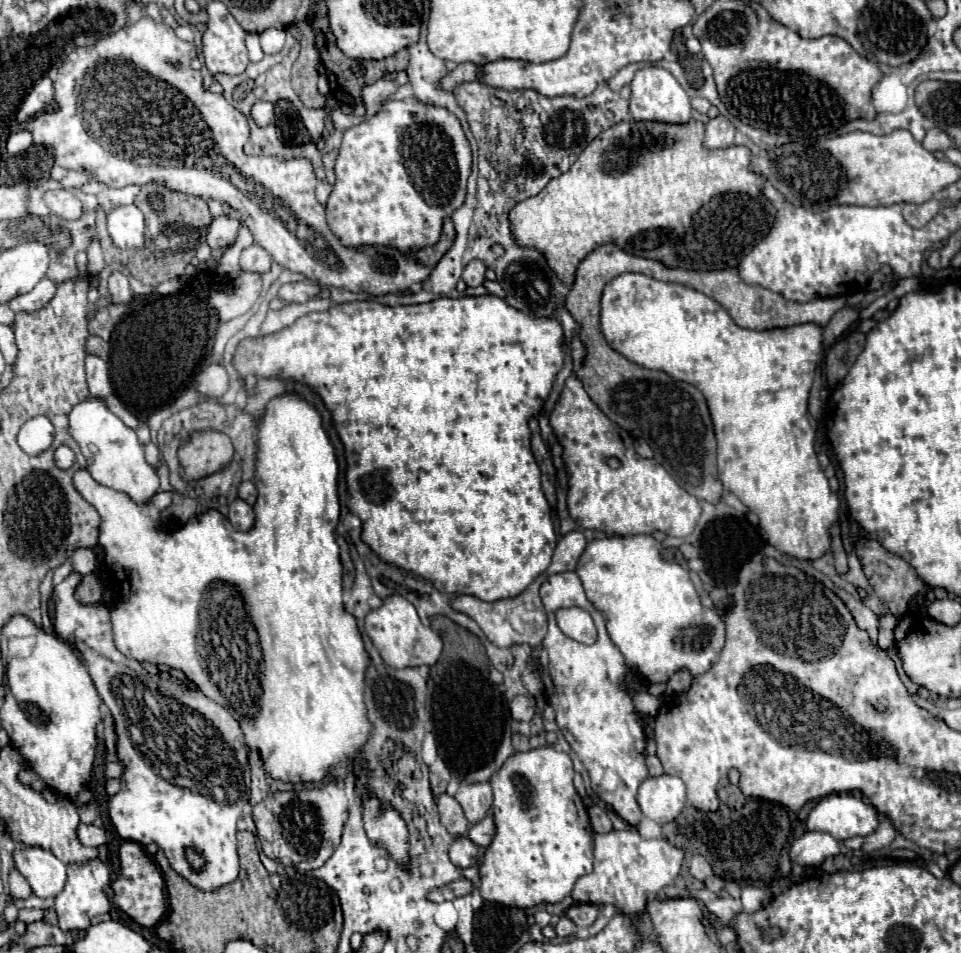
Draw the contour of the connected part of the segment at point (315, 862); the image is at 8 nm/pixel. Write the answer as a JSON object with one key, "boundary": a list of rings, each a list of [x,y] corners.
{"boundary":[[[332,780],[324,786],[304,788],[300,792],[268,792],[268,798],[254,806],[252,818],[258,830],[262,852],[268,858],[304,870],[320,868],[338,846],[342,826],[348,818],[344,780]]]}

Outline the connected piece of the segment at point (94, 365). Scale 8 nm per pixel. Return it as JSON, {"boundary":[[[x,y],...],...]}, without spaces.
{"boundary":[[[86,356],[86,376],[88,376],[90,396],[96,396],[96,398],[110,398],[112,396],[108,366],[104,360],[100,360],[96,356]]]}

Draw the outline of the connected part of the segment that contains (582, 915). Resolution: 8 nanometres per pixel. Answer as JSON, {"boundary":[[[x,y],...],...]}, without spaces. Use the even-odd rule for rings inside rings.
{"boundary":[[[572,904],[568,910],[566,910],[566,916],[578,926],[578,928],[588,928],[596,922],[598,918],[598,906],[594,904]]]}

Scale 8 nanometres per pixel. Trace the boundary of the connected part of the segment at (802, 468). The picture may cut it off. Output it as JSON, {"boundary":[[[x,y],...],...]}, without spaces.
{"boundary":[[[622,274],[606,284],[600,326],[608,344],[630,362],[662,370],[674,380],[696,386],[710,408],[718,440],[718,476],[750,512],[758,514],[768,542],[798,560],[818,560],[832,548],[830,526],[838,520],[838,494],[832,492],[814,452],[814,430],[806,418],[814,370],[822,360],[822,328],[800,324],[784,330],[744,330],[734,324],[716,300],[682,284],[654,280],[644,274]]]}

